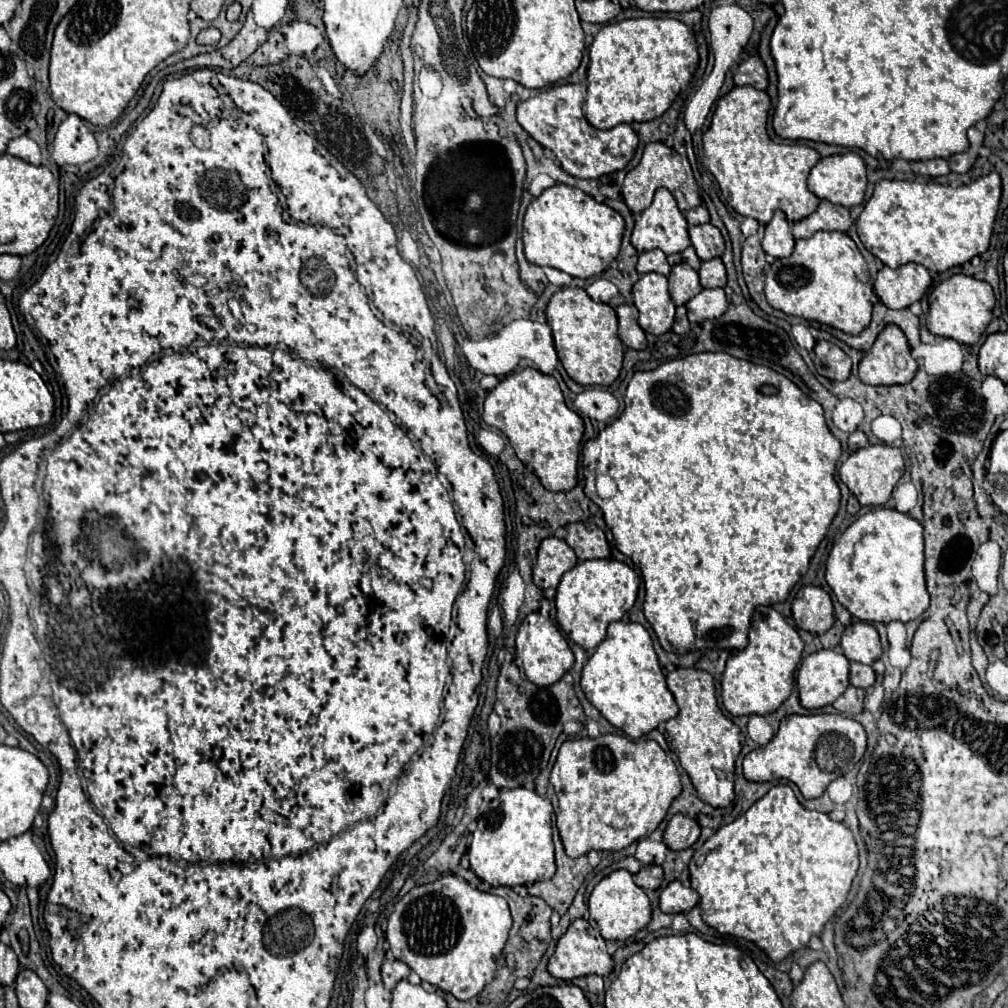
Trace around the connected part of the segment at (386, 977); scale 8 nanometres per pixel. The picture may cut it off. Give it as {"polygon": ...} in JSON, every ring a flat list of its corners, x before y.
{"polygon":[[385,960,381,966,381,976,383,976,383,986,387,990,393,990,397,982,405,980,411,974,411,968,399,960]]}

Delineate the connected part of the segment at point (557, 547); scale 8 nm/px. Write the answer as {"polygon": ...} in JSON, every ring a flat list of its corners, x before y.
{"polygon":[[549,536,541,542,537,564,533,566,533,582,547,590,557,588,561,582,561,576,571,570,577,564,575,552,567,546,565,540]]}

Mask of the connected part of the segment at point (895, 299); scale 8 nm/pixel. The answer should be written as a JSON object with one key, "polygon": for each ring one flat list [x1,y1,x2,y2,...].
{"polygon":[[909,262,899,268,883,268,875,278,875,292,879,300,893,310,909,308,921,300,931,286,931,274,925,266]]}

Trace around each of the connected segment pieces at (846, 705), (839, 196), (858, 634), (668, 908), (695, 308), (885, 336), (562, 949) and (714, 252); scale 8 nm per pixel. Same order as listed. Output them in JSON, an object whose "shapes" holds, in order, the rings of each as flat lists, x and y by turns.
{"shapes":[[[849,686,843,692,843,696,839,696,833,702,833,708,839,710,839,712,845,712,845,714,857,714,857,712,863,712,863,698,865,698,865,690,863,688]],[[835,154,821,158,809,174,809,190,833,204,845,208,857,206,865,198,867,188,867,168,859,154]],[[869,622,849,624,841,636,841,648,849,660,861,664,873,664,883,652,879,634]],[[679,880,669,882,667,888,661,892,661,910,665,914,687,912,693,906,697,906,697,902,699,902,699,894,693,888,683,886]],[[711,288,711,290,701,290,695,298,691,298,687,304,687,316,689,322,705,322,711,318,719,318,729,302,725,298,723,288]],[[895,324,883,328,873,348,859,362,859,378,865,384,907,384,915,372,917,362,911,356,907,336]],[[577,918,569,930,559,938,555,954,549,958,549,974,559,978,559,980,571,980,577,976,589,976,589,974,599,974,599,976,607,976,613,970,613,960,611,956,605,952,605,944,599,938,601,934,597,930,593,930,589,926,589,922,585,918]],[[701,224,701,226,689,226,691,244,697,250,697,256,701,260,711,260,723,254,725,240,717,226,713,224]]]}

